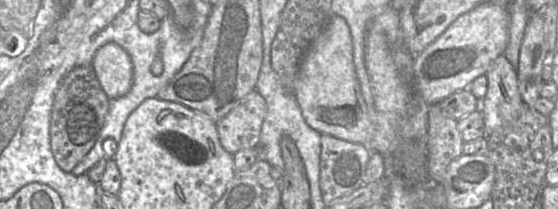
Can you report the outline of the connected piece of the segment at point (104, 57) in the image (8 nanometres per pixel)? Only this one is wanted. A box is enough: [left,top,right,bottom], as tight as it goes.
[91,42,133,99]

